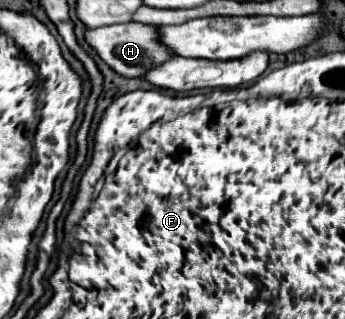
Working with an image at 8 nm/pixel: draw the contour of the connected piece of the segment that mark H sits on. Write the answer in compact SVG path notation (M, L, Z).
M126 22L126 24L112 24L112 26L102 26L94 30L86 30L84 38L86 42L96 50L96 54L120 76L126 78L138 78L150 68L166 62L172 58L172 52L158 42L158 28L156 26L146 26L138 22Z

